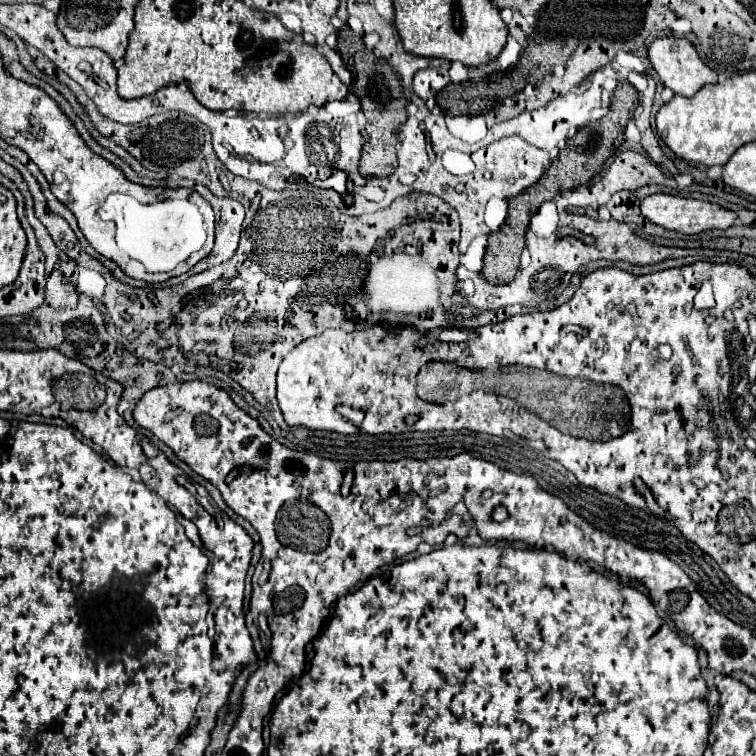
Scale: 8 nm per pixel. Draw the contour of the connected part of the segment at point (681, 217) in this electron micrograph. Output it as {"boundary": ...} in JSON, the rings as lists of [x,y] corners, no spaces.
{"boundary":[[[652,194],[648,198],[642,200],[640,204],[640,210],[642,214],[666,228],[666,230],[676,230],[676,232],[682,232],[682,234],[700,234],[696,230],[712,230],[712,228],[720,228],[720,230],[726,230],[728,226],[736,224],[736,212],[732,210],[726,210],[718,204],[712,204],[712,202],[704,202],[704,200],[694,200],[694,198],[682,198],[682,196],[672,196],[672,194]]]}

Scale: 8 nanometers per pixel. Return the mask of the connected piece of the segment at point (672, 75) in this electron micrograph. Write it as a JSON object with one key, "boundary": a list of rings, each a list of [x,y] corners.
{"boundary":[[[666,36],[666,38],[654,40],[648,48],[648,58],[650,58],[654,70],[658,72],[662,84],[666,88],[674,90],[674,94],[680,94],[680,96],[694,96],[704,84],[714,84],[718,80],[718,74],[702,62],[694,44],[686,38]]]}

